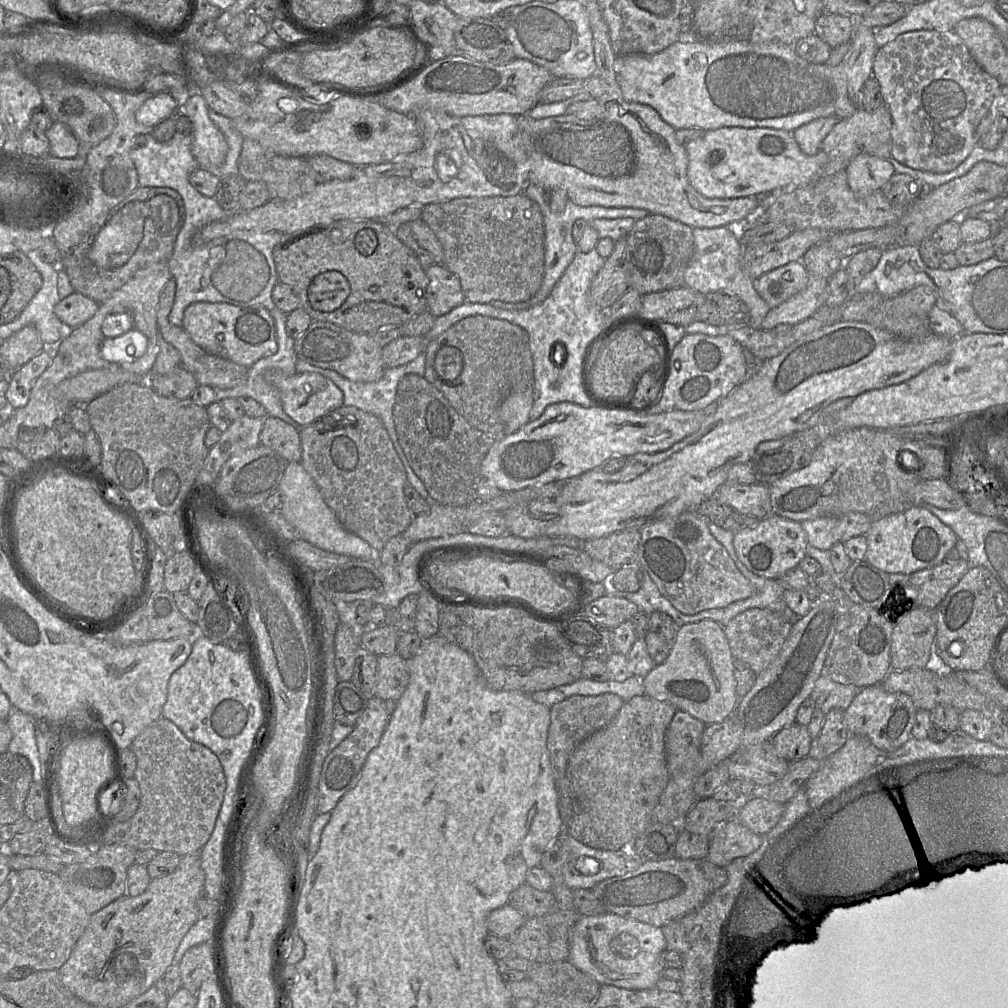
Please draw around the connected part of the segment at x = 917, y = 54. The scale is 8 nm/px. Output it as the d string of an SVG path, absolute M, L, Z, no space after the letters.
M918 30L899 35L877 49L872 76L880 85L883 105L892 118L891 157L902 165L932 173L950 172L969 156L976 145L976 128L1001 86L981 69L954 31Z

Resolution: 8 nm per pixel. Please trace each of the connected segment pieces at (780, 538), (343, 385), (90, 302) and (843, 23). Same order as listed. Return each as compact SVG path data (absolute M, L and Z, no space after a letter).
M771 515L755 526L735 532L733 545L737 557L749 571L764 578L779 579L786 571L797 567L807 556L808 536L801 523Z
M425 352L421 353L420 355L416 357L416 359L412 360L411 362L407 364L397 366L395 368L386 369L383 376L379 380L374 381L374 382L369 382L369 383L350 381L333 370L324 369L318 366L311 365L308 362L303 361L301 359L297 359L295 370L297 373L313 372L313 373L318 373L318 374L323 375L324 377L330 379L342 391L343 404L345 406L353 406L366 413L369 413L369 414L372 414L378 417L380 421L382 422L384 428L386 429L393 443L394 449L397 452L397 455L399 456L405 468L406 475L407 475L407 482L409 482L415 488L415 490L422 496L422 498L427 500L430 504L432 503L432 498L429 492L427 491L422 480L413 471L398 441L398 436L397 436L394 419L393 419L393 407L395 403L396 390L397 390L398 383L403 376L409 373L417 374L419 376L424 376Z
M74 291L55 305L54 313L68 327L76 328L91 319L98 307L98 302Z
M821 13L815 22L814 34L831 48L850 42L855 28L855 22L846 16L831 13Z

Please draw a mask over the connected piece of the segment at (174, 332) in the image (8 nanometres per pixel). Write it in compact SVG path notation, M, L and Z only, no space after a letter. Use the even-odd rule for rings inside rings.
M171 277L160 293L156 320L158 330L162 337L179 351L181 355L181 365L193 374L200 385L207 385L214 389L231 389L242 385L247 379L247 367L206 352L192 341L190 336L181 326L173 325L169 321L169 313L174 303L175 292L176 282Z

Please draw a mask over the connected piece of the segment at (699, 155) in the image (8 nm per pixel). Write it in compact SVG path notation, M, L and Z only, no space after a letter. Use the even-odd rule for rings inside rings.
M723 127L707 130L703 136L688 142L685 150L688 156L688 180L699 193L707 198L762 197L804 187L819 177L828 162L826 153L821 150L814 155L803 153L794 138L793 131L771 128Z

